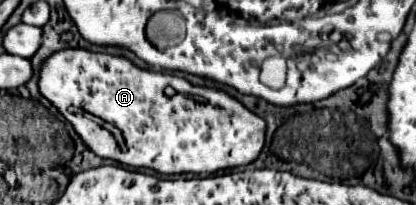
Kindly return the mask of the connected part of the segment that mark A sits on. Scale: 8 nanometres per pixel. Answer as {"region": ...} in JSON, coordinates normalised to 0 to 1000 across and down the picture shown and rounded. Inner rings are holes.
{"region":[[[202,234],[130,254],[96,322],[91,439],[130,527],[139,527],[139,546],[173,605],[202,712],[231,761],[264,771],[317,820],[361,820],[399,859],[447,844],[502,859],[531,829],[565,829],[572,810],[611,790],[639,683],[639,595],[543,449],[466,420],[418,361],[341,341],[308,283],[255,254],[216,254]],[[399,420],[428,439],[428,468],[394,468]],[[433,459],[486,468],[490,498],[466,498]],[[409,517],[418,517],[418,556],[404,546]],[[163,527],[183,527],[197,556],[168,556]],[[216,566],[274,605],[293,644],[308,732],[288,741],[279,693],[255,663],[260,644],[250,644],[250,624],[240,624]]]}

